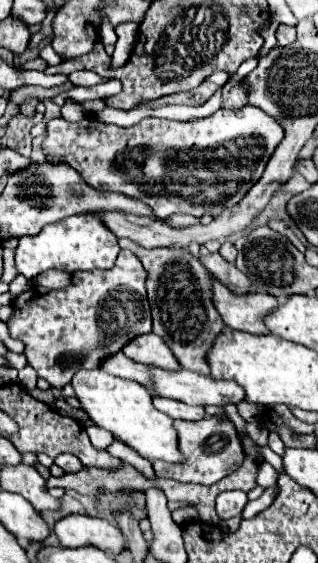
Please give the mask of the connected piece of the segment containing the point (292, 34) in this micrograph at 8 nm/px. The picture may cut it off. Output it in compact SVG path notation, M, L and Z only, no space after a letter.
M278 26L276 36L278 36L278 46L288 46L288 44L292 44L296 40L296 28L292 28L292 26Z

